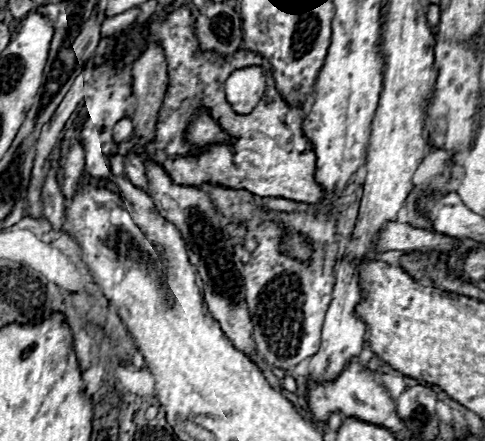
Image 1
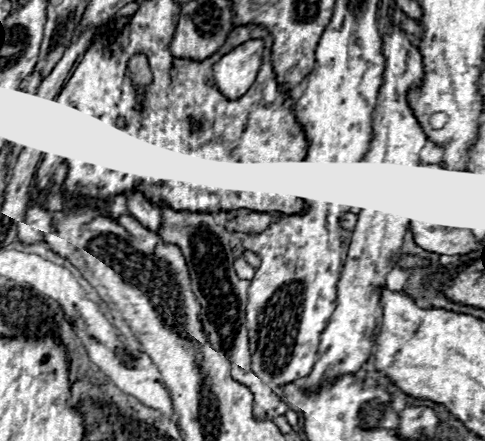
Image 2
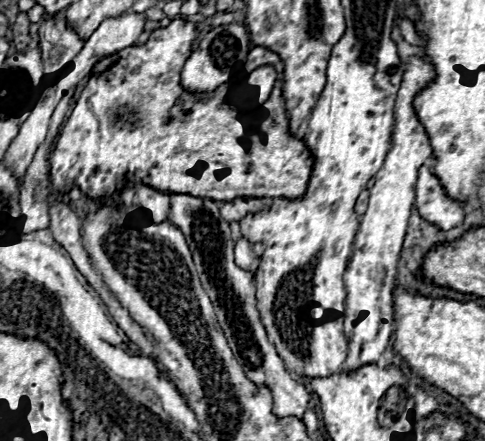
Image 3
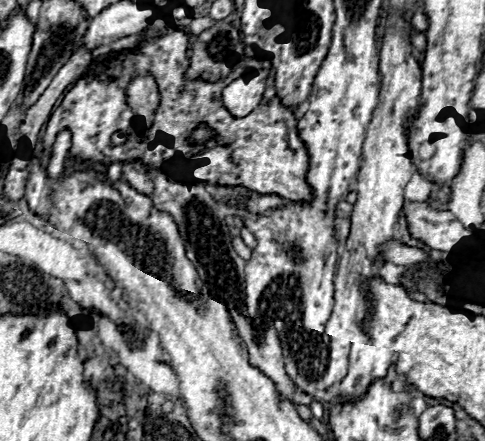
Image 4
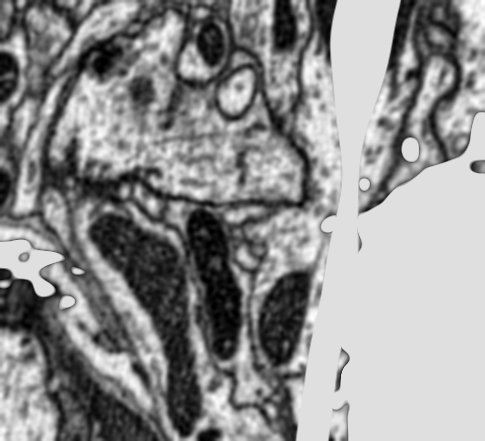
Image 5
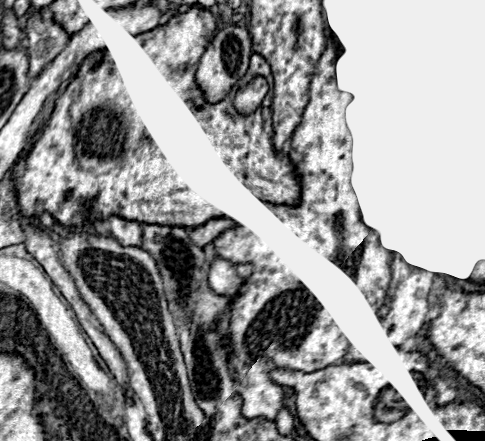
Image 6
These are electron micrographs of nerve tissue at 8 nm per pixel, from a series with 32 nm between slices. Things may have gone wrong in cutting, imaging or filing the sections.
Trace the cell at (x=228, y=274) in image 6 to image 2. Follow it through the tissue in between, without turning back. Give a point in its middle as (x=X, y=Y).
(x=245, y=271)

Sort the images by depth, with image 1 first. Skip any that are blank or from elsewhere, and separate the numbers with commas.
1, 4, 2, 5, 3, 6

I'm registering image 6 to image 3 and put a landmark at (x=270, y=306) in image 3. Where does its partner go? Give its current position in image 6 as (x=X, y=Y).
(x=244, y=331)

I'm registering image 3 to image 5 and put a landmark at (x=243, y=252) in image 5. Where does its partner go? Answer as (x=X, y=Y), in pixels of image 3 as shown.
(x=242, y=253)

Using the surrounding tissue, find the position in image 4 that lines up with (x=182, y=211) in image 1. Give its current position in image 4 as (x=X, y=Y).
(x=181, y=205)

